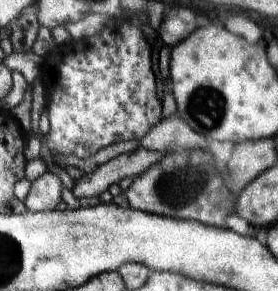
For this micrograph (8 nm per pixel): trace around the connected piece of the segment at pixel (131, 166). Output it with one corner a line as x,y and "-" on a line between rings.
138,145
136,150
107,161
92,173
83,174
80,179
75,181
75,187
72,187
73,195
76,200
100,196
108,191
111,185
119,184
122,179
128,177
133,180
137,175
141,175
151,165
159,163
167,153
170,151
155,153
155,151
145,150

